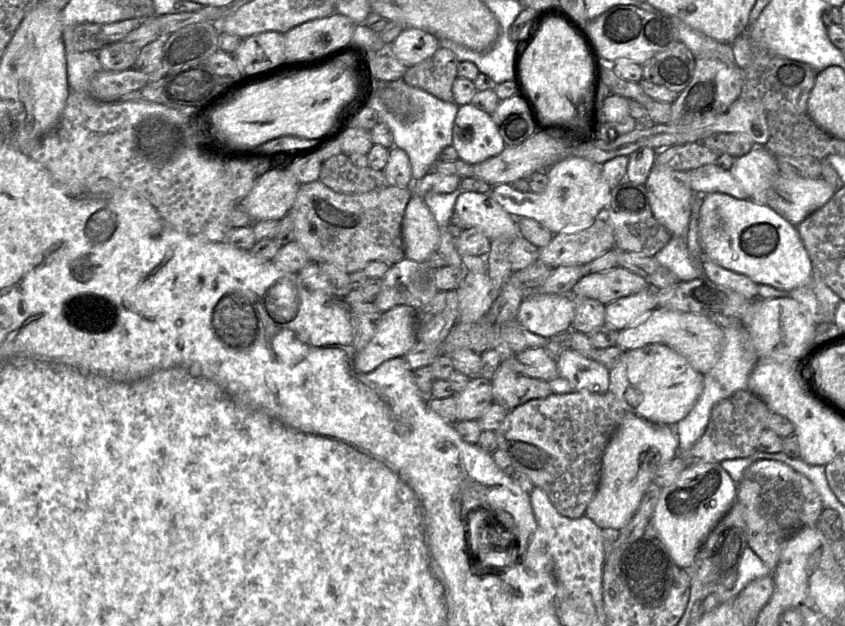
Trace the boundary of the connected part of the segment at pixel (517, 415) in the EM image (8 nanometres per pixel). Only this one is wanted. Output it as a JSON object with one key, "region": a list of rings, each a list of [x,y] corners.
{"region":[[[574,390],[568,394],[552,393],[544,399],[528,401],[507,413],[502,424],[495,431],[498,449],[501,449],[508,455],[515,471],[520,471],[526,474],[533,483],[534,487],[539,487],[546,493],[550,502],[560,515],[572,519],[580,518],[585,514],[589,503],[598,489],[604,451],[611,437],[618,429],[624,416],[626,415],[625,412],[626,411],[622,408],[616,397],[610,391],[607,391],[604,394],[590,393],[582,390]]]}

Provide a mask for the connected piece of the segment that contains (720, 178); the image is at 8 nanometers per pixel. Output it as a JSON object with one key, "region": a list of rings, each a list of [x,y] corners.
{"region":[[[716,164],[688,170],[686,175],[687,185],[694,194],[706,195],[718,192],[737,199],[748,199],[748,194],[731,172],[721,169]]]}

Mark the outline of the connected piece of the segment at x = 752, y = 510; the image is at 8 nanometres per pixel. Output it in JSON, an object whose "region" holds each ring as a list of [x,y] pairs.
{"region":[[[776,460],[754,462],[737,485],[736,501],[744,508],[748,546],[774,570],[783,544],[801,528],[817,525],[823,510],[821,497],[805,476]]]}

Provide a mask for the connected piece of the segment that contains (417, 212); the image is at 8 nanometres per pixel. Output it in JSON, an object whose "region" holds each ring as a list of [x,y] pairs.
{"region":[[[413,194],[405,208],[402,219],[402,239],[405,257],[424,262],[437,252],[440,233],[433,214],[422,197]]]}

